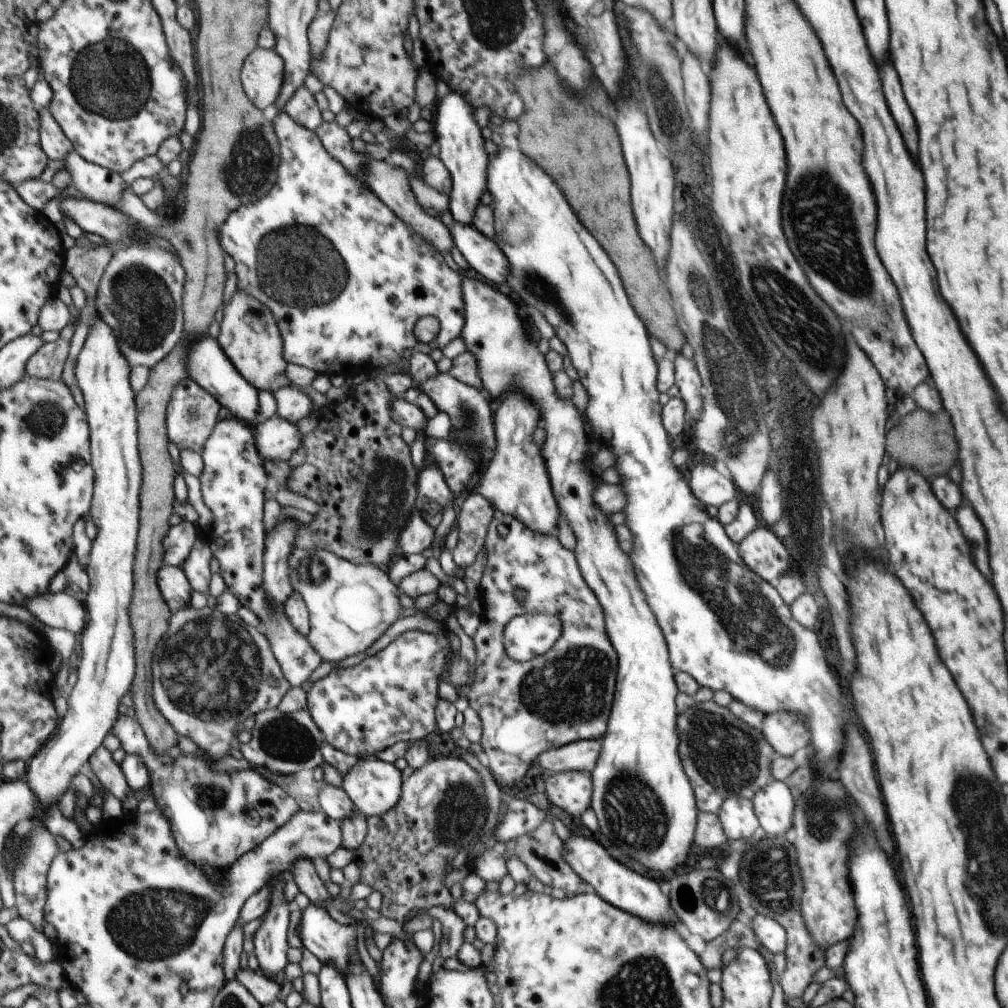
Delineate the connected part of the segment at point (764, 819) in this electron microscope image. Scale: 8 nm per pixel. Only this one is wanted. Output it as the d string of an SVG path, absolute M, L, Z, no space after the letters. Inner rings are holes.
M771 781L750 799L761 833L766 836L783 834L791 826L791 814L795 808L793 796L785 781Z

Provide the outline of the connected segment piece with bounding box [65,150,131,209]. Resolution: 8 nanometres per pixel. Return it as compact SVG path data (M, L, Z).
M76 150L66 158L66 170L74 185L83 196L96 203L118 208L123 193L131 189L122 173L85 160Z

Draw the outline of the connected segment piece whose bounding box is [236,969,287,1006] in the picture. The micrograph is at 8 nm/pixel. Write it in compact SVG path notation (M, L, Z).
M241 970L238 972L238 980L252 992L262 1005L272 1005L283 998L286 993L286 985L280 985L268 979L264 974L253 970Z

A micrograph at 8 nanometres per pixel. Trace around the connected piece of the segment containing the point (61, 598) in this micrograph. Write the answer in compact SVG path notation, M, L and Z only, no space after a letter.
M64 589L27 600L25 608L41 623L55 628L64 628L71 633L82 635L88 625L86 604L77 600L71 591Z

